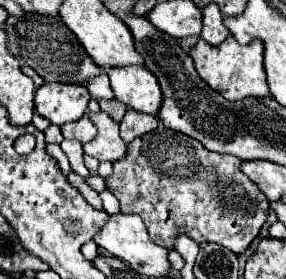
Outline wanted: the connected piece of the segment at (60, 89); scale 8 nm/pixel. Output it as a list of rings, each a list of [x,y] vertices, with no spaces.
[[[44,83],[36,89],[34,109],[54,125],[64,125],[82,117],[88,109],[90,93],[84,85]]]

